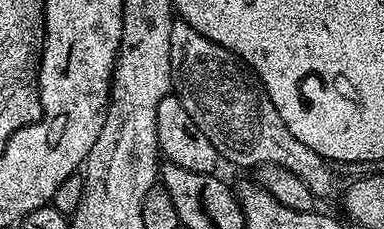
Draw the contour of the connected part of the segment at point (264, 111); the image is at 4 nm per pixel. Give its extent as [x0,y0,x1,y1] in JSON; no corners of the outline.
[169,19,334,199]

